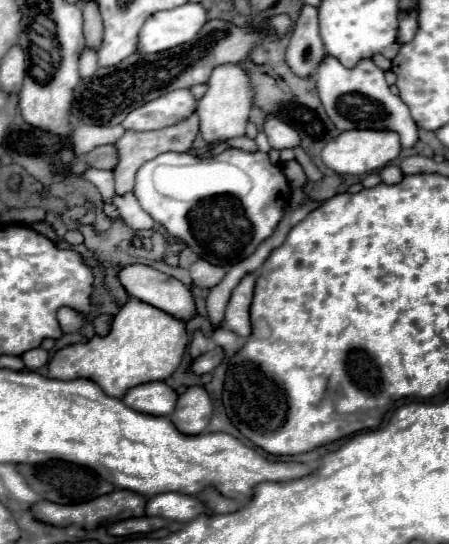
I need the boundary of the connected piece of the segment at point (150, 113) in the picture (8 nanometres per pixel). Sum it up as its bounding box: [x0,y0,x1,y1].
[123,89,197,131]

